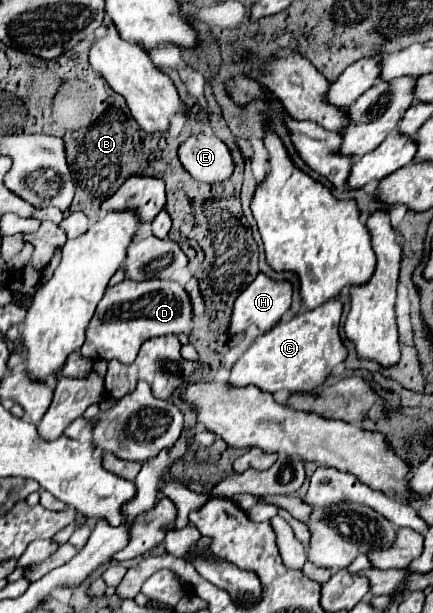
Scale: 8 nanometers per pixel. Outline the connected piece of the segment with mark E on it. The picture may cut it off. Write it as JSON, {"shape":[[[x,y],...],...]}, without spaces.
{"shape":[[[214,134],[190,136],[180,146],[182,166],[198,180],[206,184],[224,182],[234,174],[234,160],[230,148]]]}

